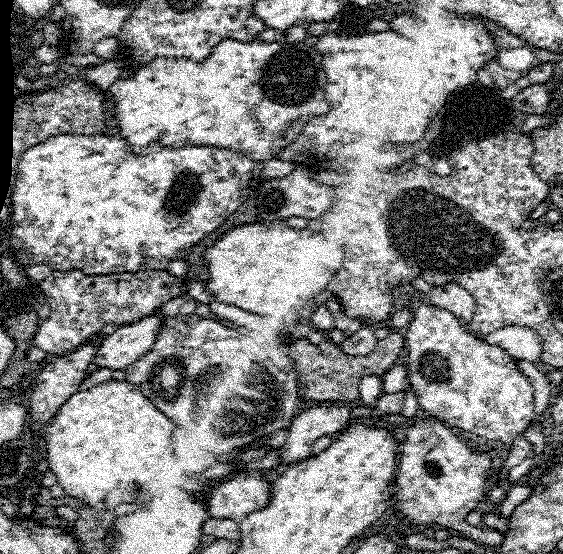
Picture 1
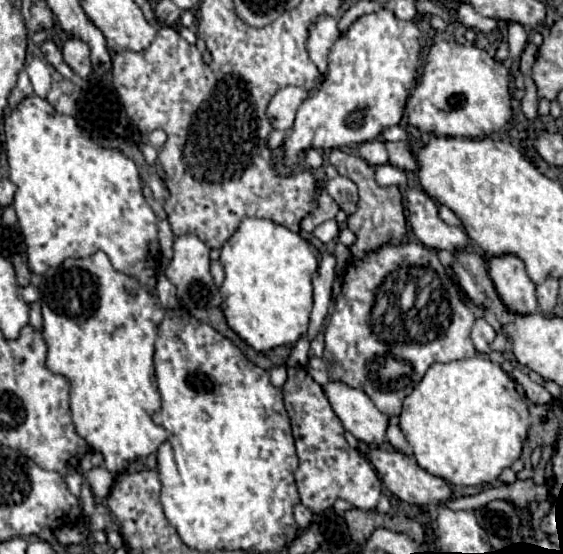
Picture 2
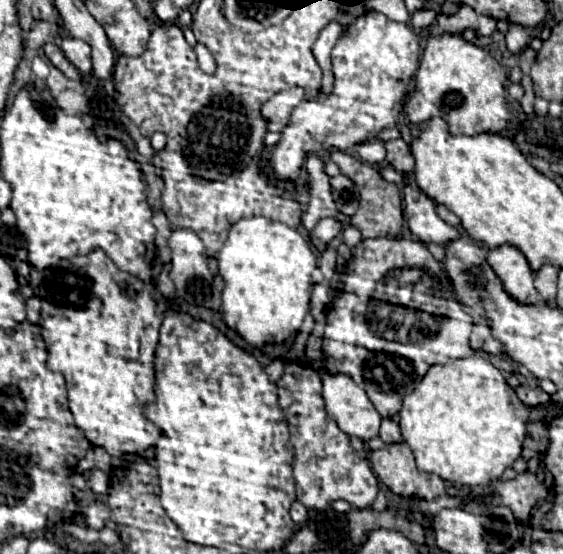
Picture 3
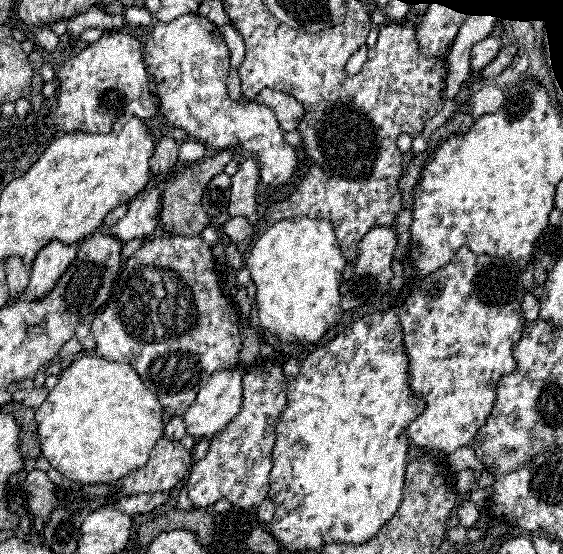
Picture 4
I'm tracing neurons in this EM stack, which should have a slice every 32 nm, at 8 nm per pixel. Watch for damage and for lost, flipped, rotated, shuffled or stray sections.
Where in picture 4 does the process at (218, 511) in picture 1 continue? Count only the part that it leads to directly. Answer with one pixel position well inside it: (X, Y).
(51, 261)

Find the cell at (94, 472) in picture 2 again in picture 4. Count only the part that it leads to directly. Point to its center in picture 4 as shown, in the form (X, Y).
(464, 482)

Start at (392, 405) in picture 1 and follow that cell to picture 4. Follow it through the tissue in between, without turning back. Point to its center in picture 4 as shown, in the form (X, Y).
(166, 150)

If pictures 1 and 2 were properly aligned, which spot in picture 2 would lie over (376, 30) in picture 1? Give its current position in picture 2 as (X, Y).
(15, 217)

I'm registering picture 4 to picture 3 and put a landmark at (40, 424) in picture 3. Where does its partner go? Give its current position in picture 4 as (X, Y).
(522, 424)

